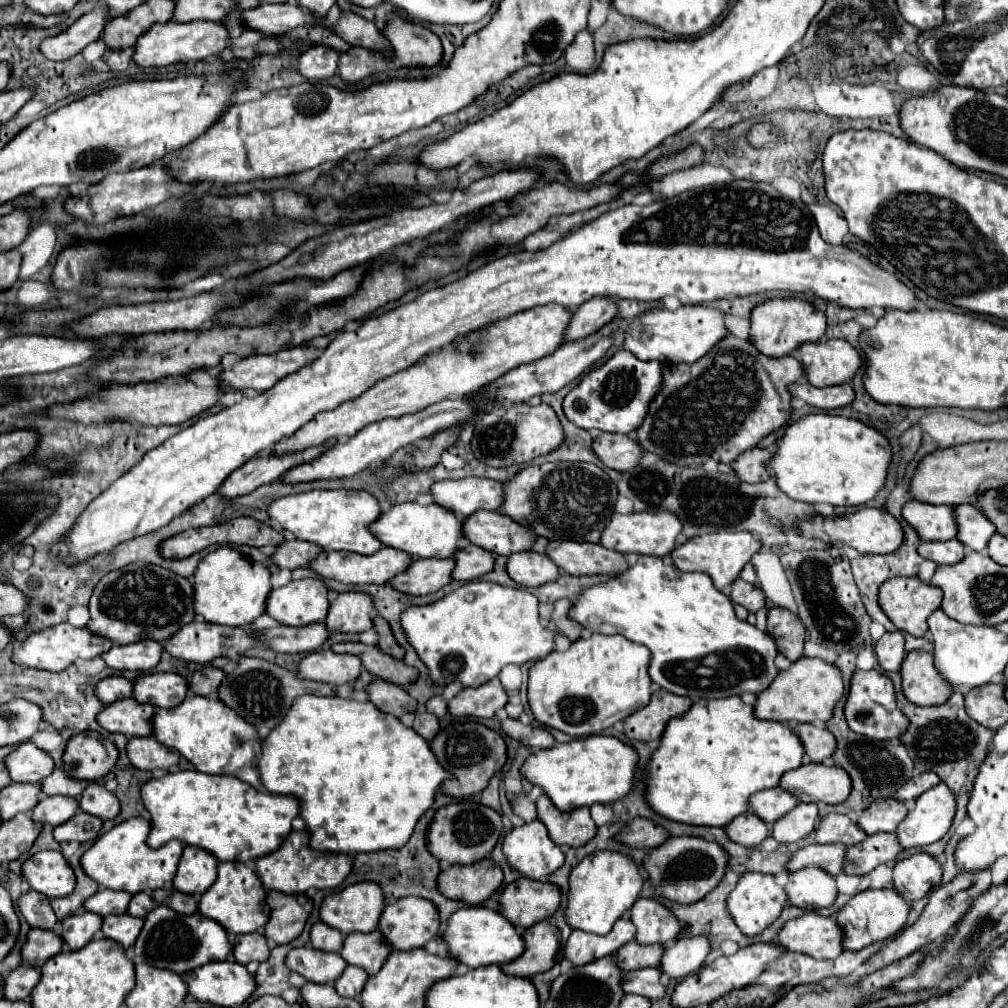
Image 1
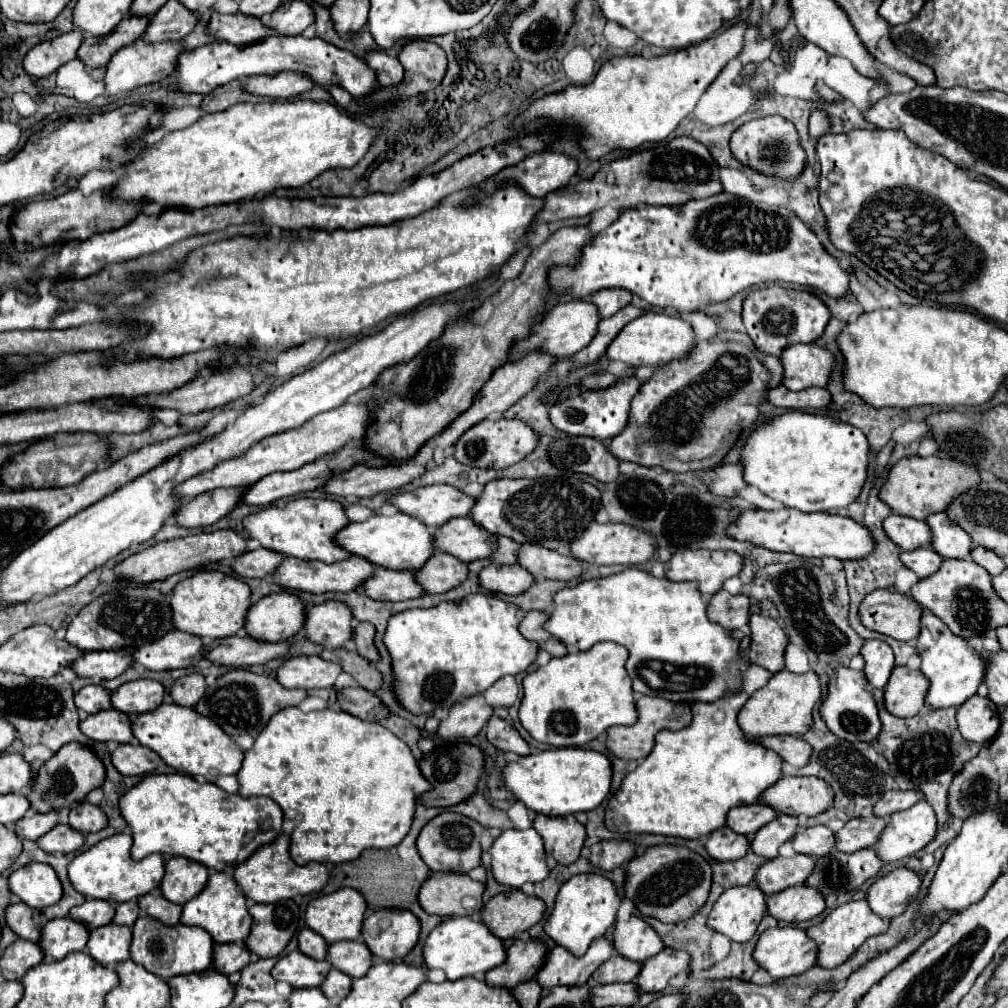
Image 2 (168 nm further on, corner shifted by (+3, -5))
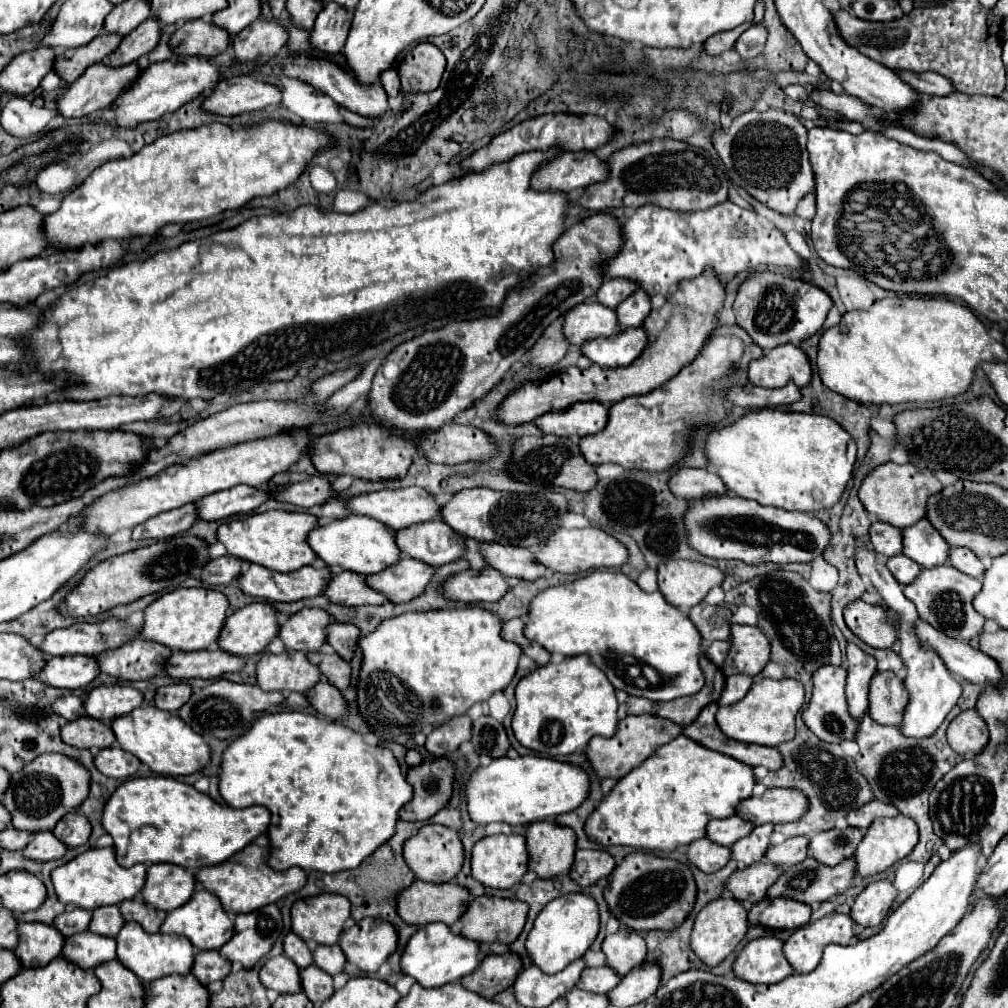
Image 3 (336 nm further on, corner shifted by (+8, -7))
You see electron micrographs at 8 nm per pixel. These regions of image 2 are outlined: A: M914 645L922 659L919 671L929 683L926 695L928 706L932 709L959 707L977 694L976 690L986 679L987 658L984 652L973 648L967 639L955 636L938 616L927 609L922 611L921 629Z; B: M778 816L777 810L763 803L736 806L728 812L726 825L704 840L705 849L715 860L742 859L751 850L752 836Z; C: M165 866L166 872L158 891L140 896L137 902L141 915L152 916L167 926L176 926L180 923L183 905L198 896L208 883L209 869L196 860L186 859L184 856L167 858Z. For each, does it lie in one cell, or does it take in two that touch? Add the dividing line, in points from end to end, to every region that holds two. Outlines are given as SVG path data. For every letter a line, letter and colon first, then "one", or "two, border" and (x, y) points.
A: one
B: two, border (726, 825), (735, 831), (751, 836)
C: two, border (157, 891), (167, 899), (182, 905)

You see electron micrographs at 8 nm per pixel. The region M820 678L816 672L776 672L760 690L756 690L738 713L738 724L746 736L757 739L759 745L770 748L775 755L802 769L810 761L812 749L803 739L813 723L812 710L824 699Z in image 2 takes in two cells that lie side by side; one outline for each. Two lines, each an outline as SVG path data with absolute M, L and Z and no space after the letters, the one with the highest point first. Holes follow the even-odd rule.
M776 672L760 690L756 690L738 713L738 724L751 739L772 735L803 736L813 723L812 710L824 699L820 678L816 672Z
M772 735L757 738L757 743L763 747L770 748L775 755L782 756L782 759L789 764L802 769L810 761L812 749L806 743L803 736Z

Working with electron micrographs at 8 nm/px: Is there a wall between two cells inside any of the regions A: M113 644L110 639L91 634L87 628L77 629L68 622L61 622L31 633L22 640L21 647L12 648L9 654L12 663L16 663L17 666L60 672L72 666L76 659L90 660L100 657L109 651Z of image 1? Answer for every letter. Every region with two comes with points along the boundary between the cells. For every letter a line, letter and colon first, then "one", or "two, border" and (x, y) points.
A: one

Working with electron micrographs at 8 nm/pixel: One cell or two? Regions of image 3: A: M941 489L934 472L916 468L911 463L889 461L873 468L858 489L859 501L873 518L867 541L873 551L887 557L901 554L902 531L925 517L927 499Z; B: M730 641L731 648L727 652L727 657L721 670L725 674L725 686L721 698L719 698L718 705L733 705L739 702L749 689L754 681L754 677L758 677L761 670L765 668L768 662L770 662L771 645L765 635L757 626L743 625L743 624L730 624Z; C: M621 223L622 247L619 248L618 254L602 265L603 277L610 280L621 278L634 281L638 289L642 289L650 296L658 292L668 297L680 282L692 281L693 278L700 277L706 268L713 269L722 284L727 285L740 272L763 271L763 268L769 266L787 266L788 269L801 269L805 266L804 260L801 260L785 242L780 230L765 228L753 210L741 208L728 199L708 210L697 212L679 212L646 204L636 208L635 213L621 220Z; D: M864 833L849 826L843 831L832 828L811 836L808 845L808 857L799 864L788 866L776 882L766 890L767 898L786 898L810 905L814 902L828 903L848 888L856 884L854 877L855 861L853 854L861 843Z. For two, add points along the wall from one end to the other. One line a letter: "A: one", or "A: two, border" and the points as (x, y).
A: two, border (873, 520), (885, 521), (898, 527), (901, 531)
B: two, border (726, 677), (743, 672), (753, 677)
C: one
D: two, border (808, 857), (813, 857), (820, 863), (830, 866), (848, 857), (852, 857)

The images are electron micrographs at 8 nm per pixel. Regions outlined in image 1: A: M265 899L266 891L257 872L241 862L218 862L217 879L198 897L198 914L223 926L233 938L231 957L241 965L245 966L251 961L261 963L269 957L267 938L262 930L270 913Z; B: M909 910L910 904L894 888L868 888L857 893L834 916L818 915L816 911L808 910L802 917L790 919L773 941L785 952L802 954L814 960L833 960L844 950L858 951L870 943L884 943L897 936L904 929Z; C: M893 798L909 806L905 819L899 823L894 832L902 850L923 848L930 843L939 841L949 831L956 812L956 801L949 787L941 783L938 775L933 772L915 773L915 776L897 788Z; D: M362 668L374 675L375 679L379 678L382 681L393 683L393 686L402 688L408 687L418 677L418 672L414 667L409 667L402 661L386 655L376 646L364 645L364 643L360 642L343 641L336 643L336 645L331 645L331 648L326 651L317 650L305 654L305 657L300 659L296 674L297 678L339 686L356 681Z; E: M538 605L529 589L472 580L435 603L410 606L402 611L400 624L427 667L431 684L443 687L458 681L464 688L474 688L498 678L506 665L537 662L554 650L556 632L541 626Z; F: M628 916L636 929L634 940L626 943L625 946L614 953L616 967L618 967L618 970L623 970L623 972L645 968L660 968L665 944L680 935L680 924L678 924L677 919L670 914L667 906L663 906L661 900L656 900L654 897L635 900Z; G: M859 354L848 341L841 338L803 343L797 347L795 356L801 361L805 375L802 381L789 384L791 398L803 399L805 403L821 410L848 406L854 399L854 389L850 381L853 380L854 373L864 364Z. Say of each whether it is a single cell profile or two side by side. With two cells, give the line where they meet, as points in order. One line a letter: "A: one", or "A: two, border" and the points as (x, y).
A: two, border (261, 930), (246, 933), (232, 937)
B: two, border (834, 916), (836, 924), (842, 933), (840, 945), (843, 950)
C: two, border (939, 781), (936, 785), (925, 790), (909, 806)
D: two, border (331, 648), (334, 652), (354, 654), (360, 660), (362, 667)
E: one
F: two, border (634, 940), (641, 945), (657, 943), (663, 946)
G: two, border (803, 379), (819, 387), (849, 382)

